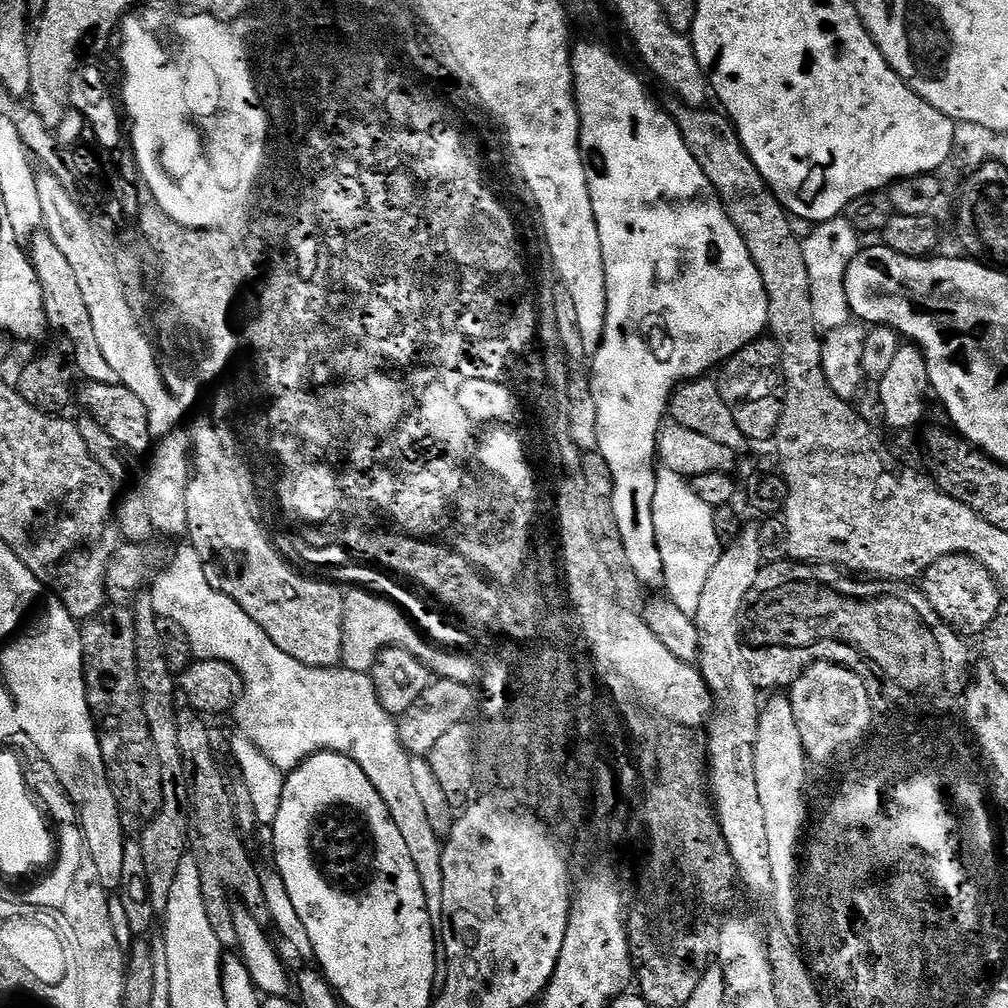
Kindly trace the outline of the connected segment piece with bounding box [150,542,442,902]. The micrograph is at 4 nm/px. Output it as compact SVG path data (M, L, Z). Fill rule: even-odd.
M191 543L181 544L184 545L173 556L171 553L166 567L150 585L154 610L157 616L178 622L178 626L186 630L186 638L196 660L221 660L234 666L242 678L244 694L235 706L234 717L236 716L236 724L245 737L233 738L232 756L240 767L241 778L244 779L241 780L242 787L250 794L250 802L256 811L257 825L271 826L278 818L278 806L282 806L282 790L286 776L276 768L297 768L301 762L319 752L337 752L349 756L354 762L358 762L358 766L362 766L362 774L366 774L366 778L374 782L374 790L382 794L382 802L386 802L394 818L394 826L402 830L402 839L410 850L410 858L414 858L418 878L422 878L422 890L428 895L429 901L439 901L442 894L442 837L436 833L434 826L430 826L430 820L426 818L426 810L422 807L418 789L414 787L410 775L410 762L413 757L402 746L397 721L382 706L374 690L371 675L366 672L351 672L343 666L311 668L290 658L290 654L282 654L282 650L278 650L278 646L270 642L266 630L262 630L262 626L258 626L258 622L254 622L254 618L250 618L250 614L246 614L246 610L242 610L242 606L234 602L234 598L230 598L217 585L215 588L208 581L208 576L204 573L206 561L198 554L198 550L193 548Z

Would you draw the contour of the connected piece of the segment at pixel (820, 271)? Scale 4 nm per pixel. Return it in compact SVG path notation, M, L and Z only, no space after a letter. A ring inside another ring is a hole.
M843 218L817 224L811 231L808 237L803 237L802 243L806 266L810 270L810 298L814 306L814 322L821 333L825 333L853 319L850 302L846 298L846 270L853 258L860 253L862 236Z

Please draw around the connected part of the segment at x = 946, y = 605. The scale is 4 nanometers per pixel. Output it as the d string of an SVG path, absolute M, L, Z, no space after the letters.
M943 556L922 573L924 597L937 614L958 634L965 637L983 634L1002 607L996 579L973 556Z

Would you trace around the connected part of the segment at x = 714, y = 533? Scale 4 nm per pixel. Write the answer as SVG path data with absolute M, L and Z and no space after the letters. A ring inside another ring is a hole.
M663 466L656 469L654 486L654 534L658 550L662 550L664 567L664 588L667 599L671 600L682 614L693 618L698 614L698 602L702 599L702 589L706 578L714 570L722 551L718 530L714 530L712 508L694 494L691 483L682 474Z

